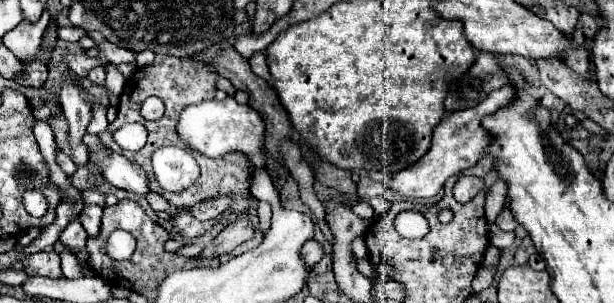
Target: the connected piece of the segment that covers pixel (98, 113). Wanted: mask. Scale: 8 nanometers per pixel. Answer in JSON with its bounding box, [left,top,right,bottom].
[81,88,109,134]

